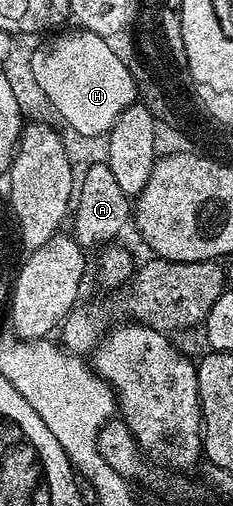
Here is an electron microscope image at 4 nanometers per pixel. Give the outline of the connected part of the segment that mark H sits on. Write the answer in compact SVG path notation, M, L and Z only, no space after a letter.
M72 27L72 32L60 31L56 40L47 40L31 56L31 76L37 87L43 91L54 115L59 115L79 136L99 136L110 132L113 122L131 104L136 103L135 80L127 67L127 61L120 53L109 48L106 38L93 34L87 28Z

